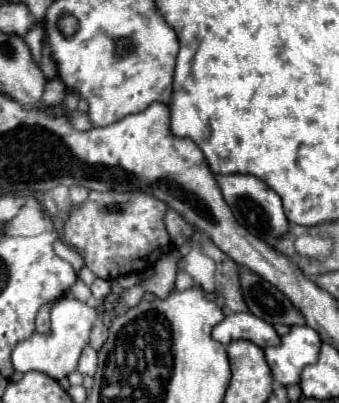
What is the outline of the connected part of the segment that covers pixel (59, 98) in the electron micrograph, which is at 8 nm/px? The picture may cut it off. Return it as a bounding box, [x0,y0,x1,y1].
[43,77,67,107]

